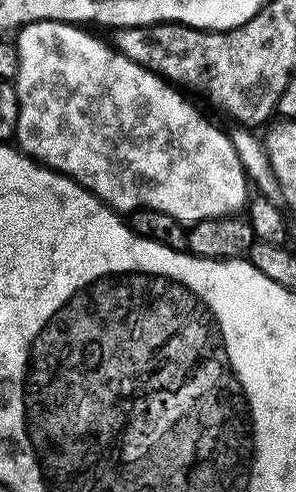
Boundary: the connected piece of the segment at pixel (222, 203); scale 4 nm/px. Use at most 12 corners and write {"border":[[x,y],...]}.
{"border":[[89,30],[16,35],[16,143],[119,213],[247,206],[229,134]]}

